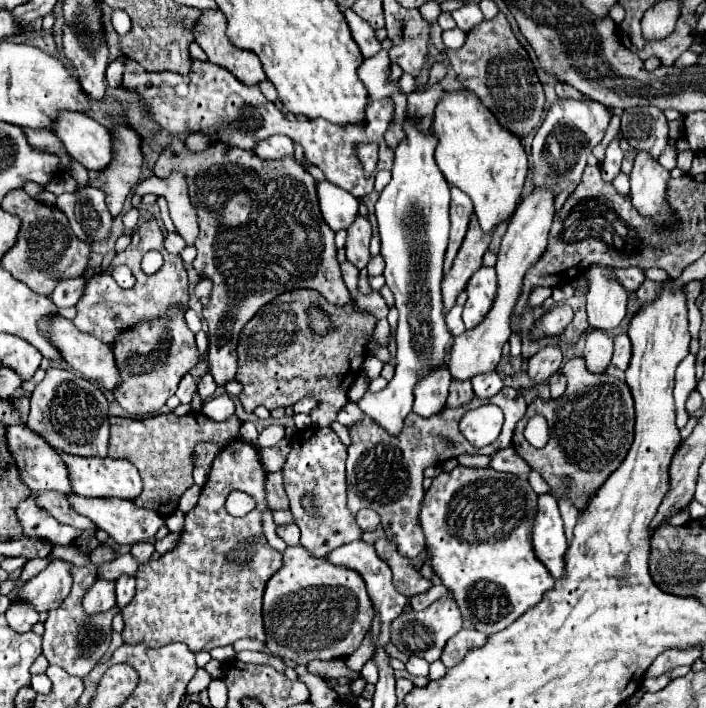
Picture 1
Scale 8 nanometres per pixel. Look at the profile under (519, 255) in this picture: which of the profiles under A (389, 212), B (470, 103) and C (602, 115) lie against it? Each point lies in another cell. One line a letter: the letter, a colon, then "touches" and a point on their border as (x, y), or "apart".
A: touches (450, 352)
B: touches (514, 212)
C: touches (546, 189)

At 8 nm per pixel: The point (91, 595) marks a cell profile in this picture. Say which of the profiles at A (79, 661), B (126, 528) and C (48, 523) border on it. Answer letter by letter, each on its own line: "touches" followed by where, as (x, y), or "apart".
A: touches (83, 598)
B: apart
C: apart

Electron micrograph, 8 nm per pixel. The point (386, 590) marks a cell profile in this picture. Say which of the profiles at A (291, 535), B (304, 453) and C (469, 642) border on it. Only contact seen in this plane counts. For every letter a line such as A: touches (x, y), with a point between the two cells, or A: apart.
A: apart
B: touches (341, 545)
C: apart

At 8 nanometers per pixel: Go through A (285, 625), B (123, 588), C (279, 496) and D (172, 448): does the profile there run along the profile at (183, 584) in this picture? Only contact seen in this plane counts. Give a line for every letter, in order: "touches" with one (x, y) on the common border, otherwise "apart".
A: touches (262, 596)
B: touches (134, 593)
C: touches (266, 492)
D: touches (228, 441)

